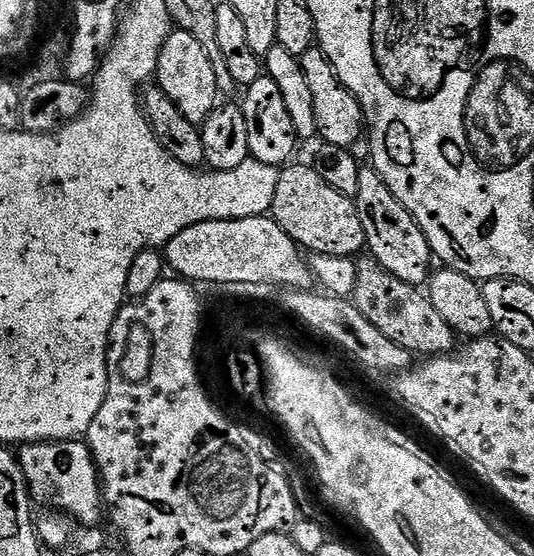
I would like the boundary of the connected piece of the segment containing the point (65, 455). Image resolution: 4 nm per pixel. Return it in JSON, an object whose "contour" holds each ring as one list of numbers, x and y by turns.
{"contour":[[38,440,36,444,26,444,20,449,19,463,25,475,25,484,34,505,42,504,45,510,56,510,72,518,78,525,97,524,103,520,103,489,93,461,93,452,88,443,76,440]]}

